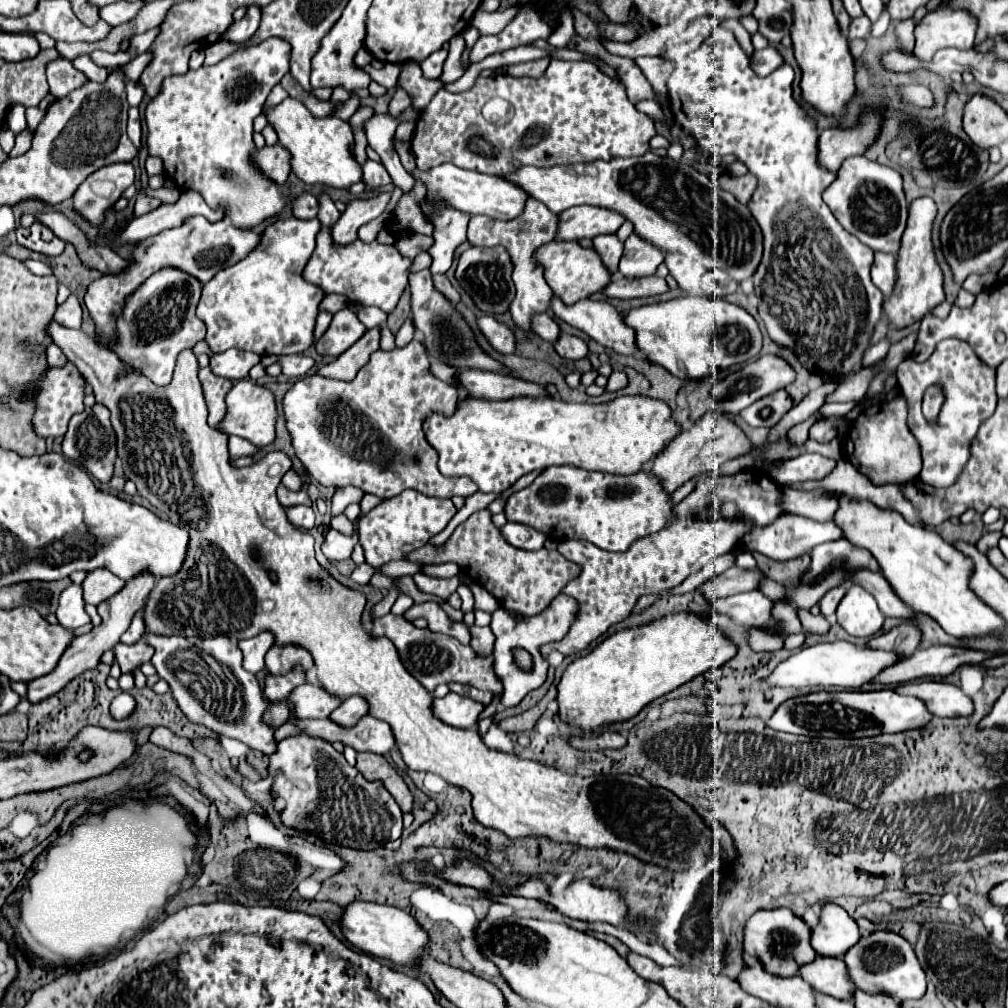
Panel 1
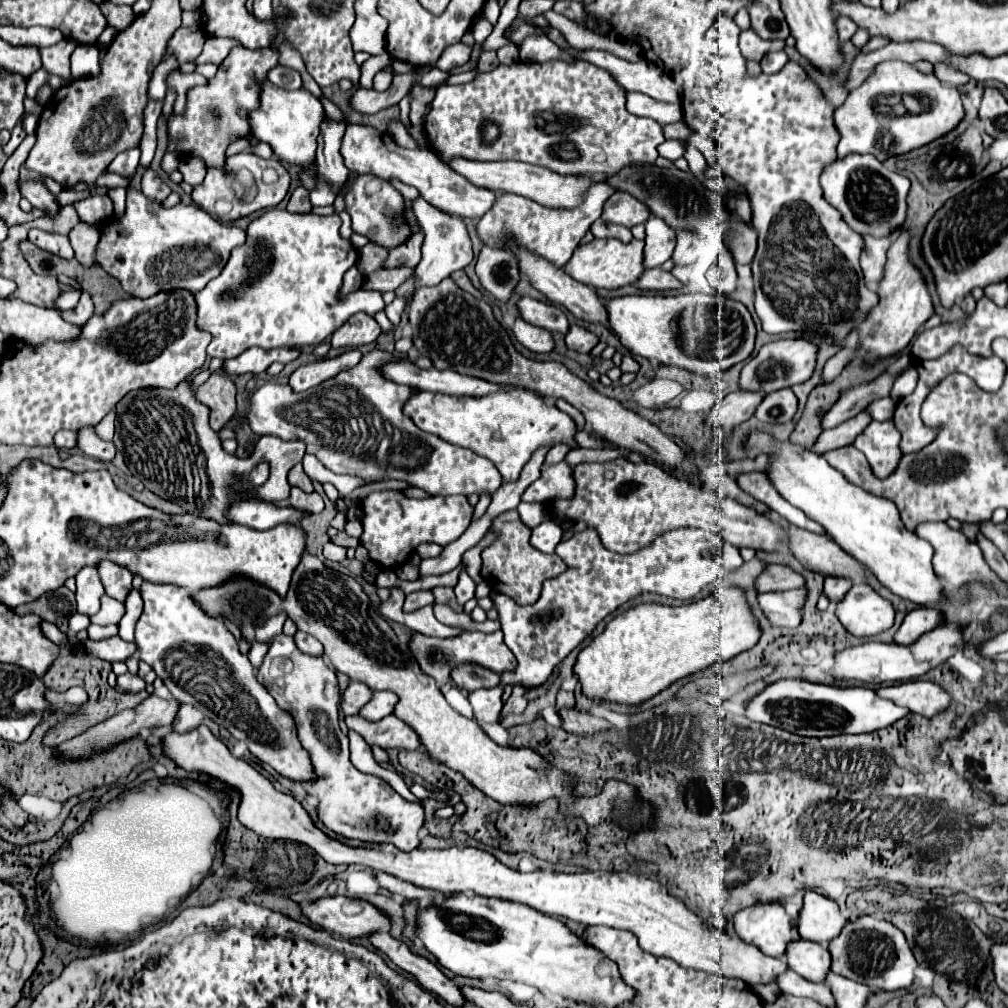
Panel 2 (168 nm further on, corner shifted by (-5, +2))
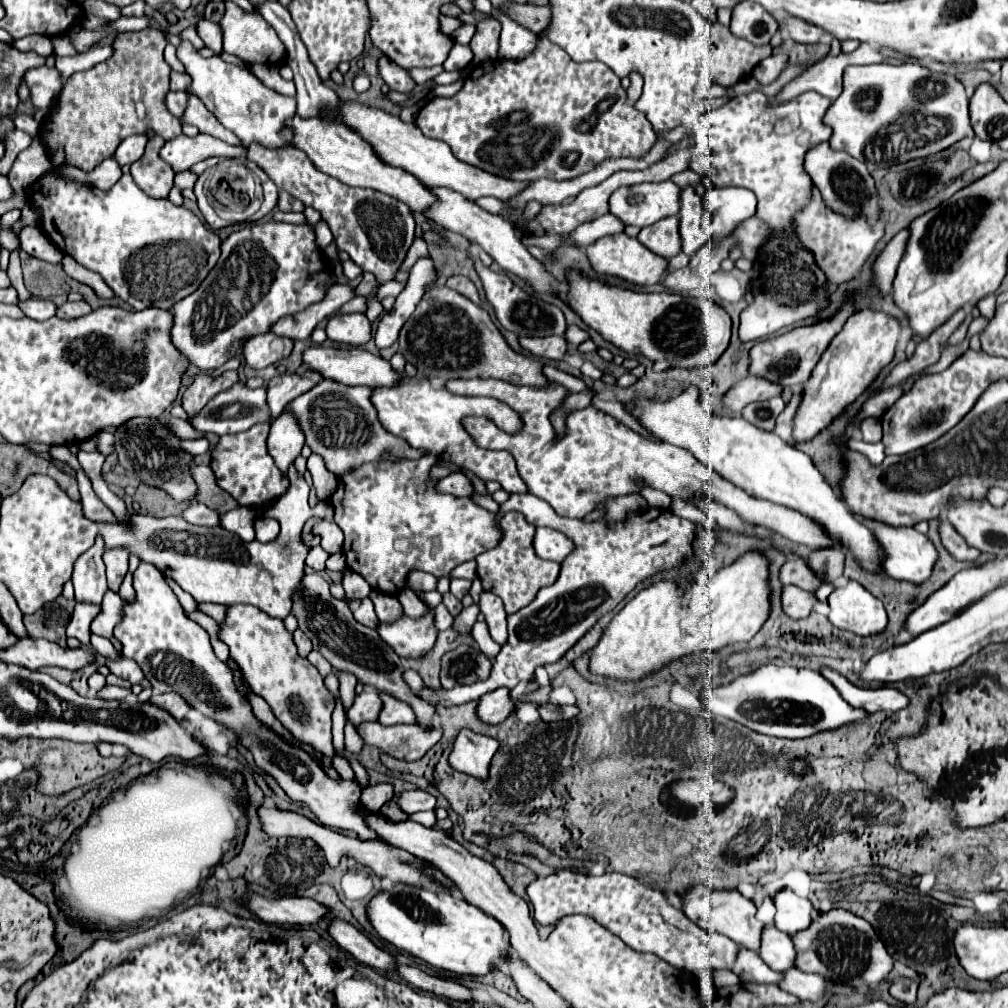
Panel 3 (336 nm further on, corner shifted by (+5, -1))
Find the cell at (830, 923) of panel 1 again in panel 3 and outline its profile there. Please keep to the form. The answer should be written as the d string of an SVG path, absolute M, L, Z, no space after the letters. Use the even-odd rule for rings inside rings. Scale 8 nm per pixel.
M782 889L774 895L776 905L776 927L786 935L796 935L796 931L804 931L812 923L812 903L804 897L798 897L790 889Z

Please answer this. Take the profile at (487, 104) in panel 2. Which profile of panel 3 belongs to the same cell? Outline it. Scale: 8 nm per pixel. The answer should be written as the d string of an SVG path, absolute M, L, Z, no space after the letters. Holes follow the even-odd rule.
M540 39L534 53L522 61L482 63L470 77L466 77L464 87L456 95L434 97L426 103L416 117L416 125L426 137L448 143L456 159L500 177L524 181L536 181L540 177L554 181L574 179L592 171L604 159L640 159L640 155L646 155L648 149L652 149L652 143L656 143L652 123L648 123L646 115L626 101L620 77L610 67L604 67L600 61L576 63L568 59L564 49L546 39ZM568 153L578 155L572 165L566 163Z

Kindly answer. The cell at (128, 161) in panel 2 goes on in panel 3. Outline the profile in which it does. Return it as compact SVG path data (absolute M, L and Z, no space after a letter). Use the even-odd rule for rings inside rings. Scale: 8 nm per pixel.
M132 135L132 137L124 139L114 153L114 159L118 161L118 165L122 167L122 165L130 165L130 163L138 161L144 153L146 141L148 141L146 135Z

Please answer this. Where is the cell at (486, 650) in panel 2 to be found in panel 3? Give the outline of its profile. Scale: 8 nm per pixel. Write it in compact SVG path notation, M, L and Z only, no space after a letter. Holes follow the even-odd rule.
M476 621L476 625L472 627L472 639L474 639L476 647L478 647L488 659L494 659L496 653L500 651L500 645L490 637L488 627L486 627L484 621Z

